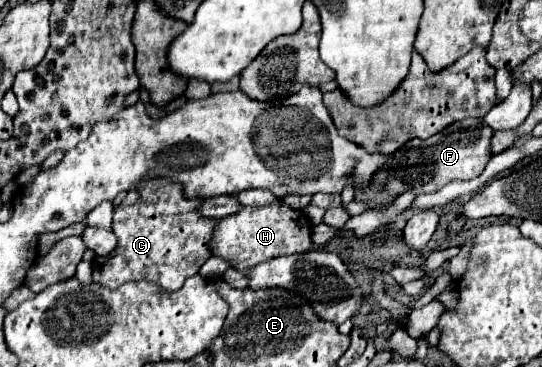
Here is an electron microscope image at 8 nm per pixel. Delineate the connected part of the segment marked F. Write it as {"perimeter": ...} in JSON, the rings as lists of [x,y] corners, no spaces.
{"perimeter":[[[464,119],[452,123],[450,127],[434,133],[428,139],[410,139],[392,155],[402,155],[402,165],[390,165],[386,169],[386,191],[390,195],[400,195],[406,191],[412,193],[434,193],[446,183],[456,179],[474,179],[484,171],[484,165],[490,159],[490,135],[494,131],[484,125],[482,119]]]}

